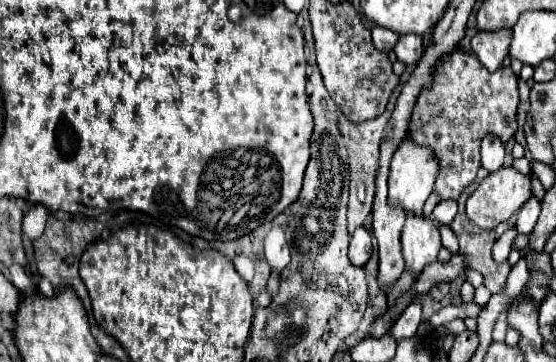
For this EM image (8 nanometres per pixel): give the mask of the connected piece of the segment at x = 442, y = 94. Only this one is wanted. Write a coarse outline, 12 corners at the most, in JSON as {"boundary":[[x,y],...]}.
{"boundary":[[457,48],[421,90],[407,138],[459,198],[483,134],[513,138],[517,74]]}

